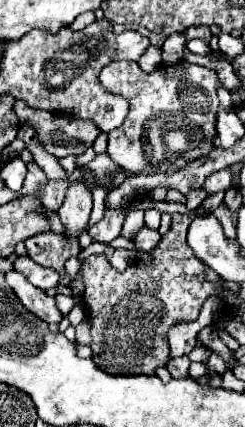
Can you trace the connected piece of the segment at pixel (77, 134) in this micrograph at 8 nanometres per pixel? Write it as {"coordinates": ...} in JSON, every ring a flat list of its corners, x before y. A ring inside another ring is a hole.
{"coordinates":[[22,100,16,102,16,114,22,124,30,124,36,128,36,138,44,144,46,152,56,158,84,154,100,134,100,128,92,120,36,110,26,106]]}

